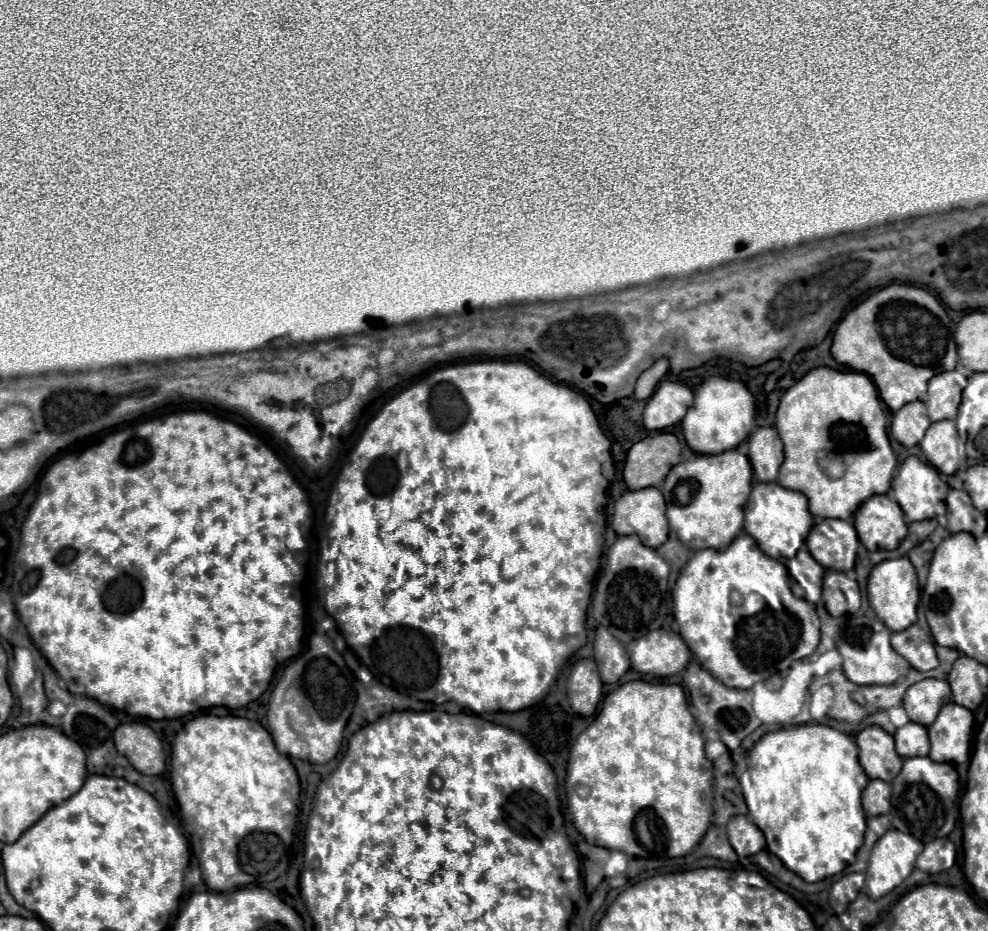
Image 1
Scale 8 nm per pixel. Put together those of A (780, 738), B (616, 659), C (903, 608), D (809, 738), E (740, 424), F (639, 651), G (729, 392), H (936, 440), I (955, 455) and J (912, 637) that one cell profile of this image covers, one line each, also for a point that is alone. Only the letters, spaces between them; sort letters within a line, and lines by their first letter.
A D
B
C
E G
F
H I
J

